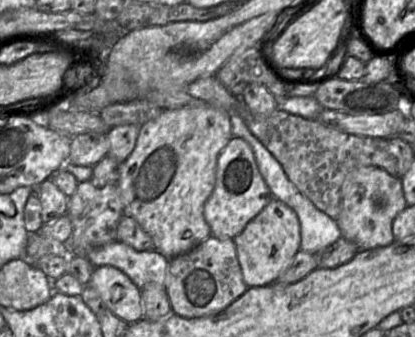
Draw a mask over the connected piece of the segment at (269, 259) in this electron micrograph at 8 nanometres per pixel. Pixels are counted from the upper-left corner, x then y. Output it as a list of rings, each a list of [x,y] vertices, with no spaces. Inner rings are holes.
[[[273,198],[262,211],[245,226],[243,231],[234,237],[233,241],[245,284],[249,288],[268,286],[278,280],[300,250],[301,235],[298,216],[295,211],[285,203]]]

